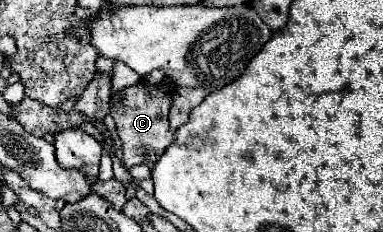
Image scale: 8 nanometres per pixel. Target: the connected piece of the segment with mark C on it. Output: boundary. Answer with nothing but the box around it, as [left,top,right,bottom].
[111,82,173,168]

